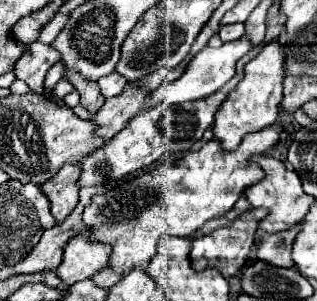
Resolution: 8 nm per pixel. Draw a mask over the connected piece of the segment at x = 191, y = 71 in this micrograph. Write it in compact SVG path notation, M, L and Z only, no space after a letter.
M243 37L243 41L233 41L233 43L223 43L219 49L213 47L205 47L201 49L187 65L185 73L175 79L175 81L165 81L161 87L157 87L151 97L149 97L149 107L161 105L161 103L169 103L169 105L177 105L177 103L185 103L185 101L197 101L203 99L211 93L215 93L217 89L221 89L233 75L235 75L235 63L251 49L251 43L247 37Z

